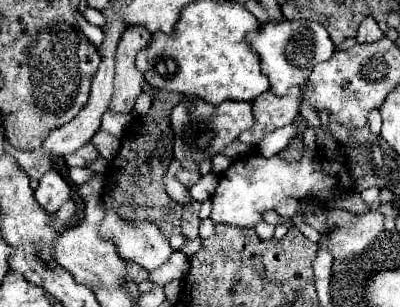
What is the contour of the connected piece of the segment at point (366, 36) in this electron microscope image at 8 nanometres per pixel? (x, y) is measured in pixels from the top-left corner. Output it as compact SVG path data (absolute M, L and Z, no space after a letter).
M366 17L366 19L360 23L356 41L358 41L358 43L372 43L372 41L378 41L378 39L382 39L382 37L384 37L384 33L382 33L380 27L376 25L376 21L374 21L372 17Z

